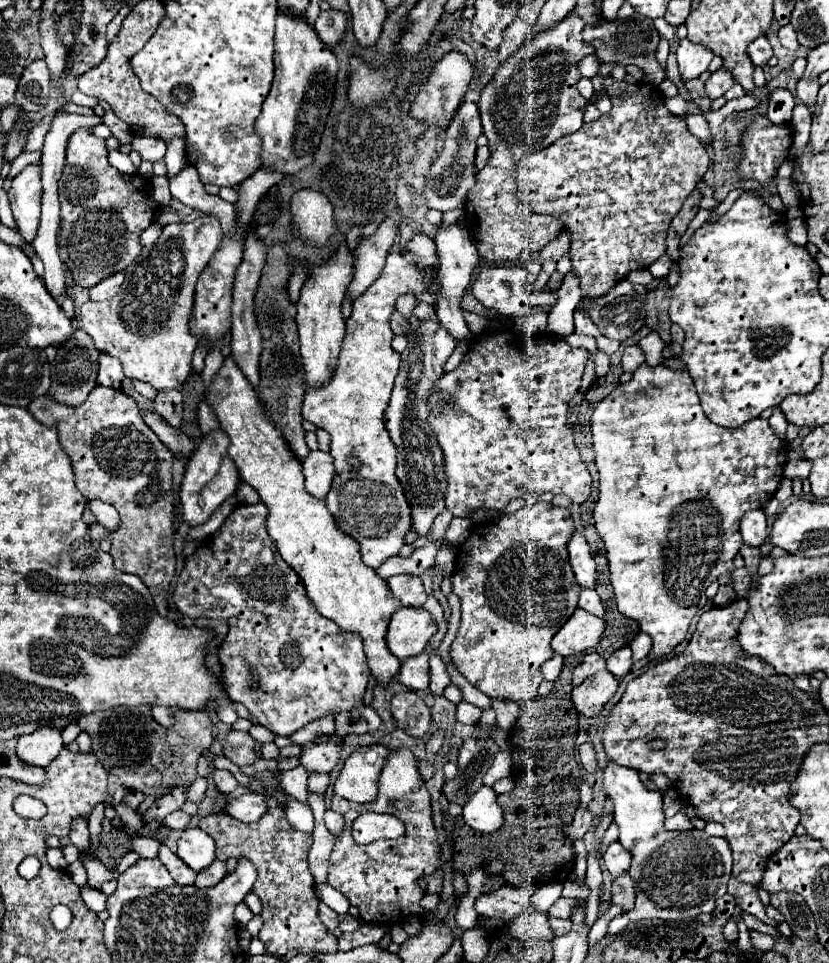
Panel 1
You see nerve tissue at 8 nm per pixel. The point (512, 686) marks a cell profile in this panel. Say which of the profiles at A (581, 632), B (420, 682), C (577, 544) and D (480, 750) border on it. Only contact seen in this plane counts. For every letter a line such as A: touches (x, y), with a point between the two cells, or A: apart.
A: touches (558, 630)
B: apart
C: touches (570, 561)
D: apart

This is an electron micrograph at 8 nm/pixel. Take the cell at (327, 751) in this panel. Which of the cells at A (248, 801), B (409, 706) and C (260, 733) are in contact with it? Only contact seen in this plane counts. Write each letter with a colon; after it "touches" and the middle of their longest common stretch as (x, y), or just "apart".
A: apart
B: apart
C: apart

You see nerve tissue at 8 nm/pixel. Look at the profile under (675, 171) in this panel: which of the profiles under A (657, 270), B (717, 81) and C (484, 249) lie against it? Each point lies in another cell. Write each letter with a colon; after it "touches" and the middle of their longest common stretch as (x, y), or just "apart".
A: touches (655, 260)
B: apart
C: touches (515, 182)

